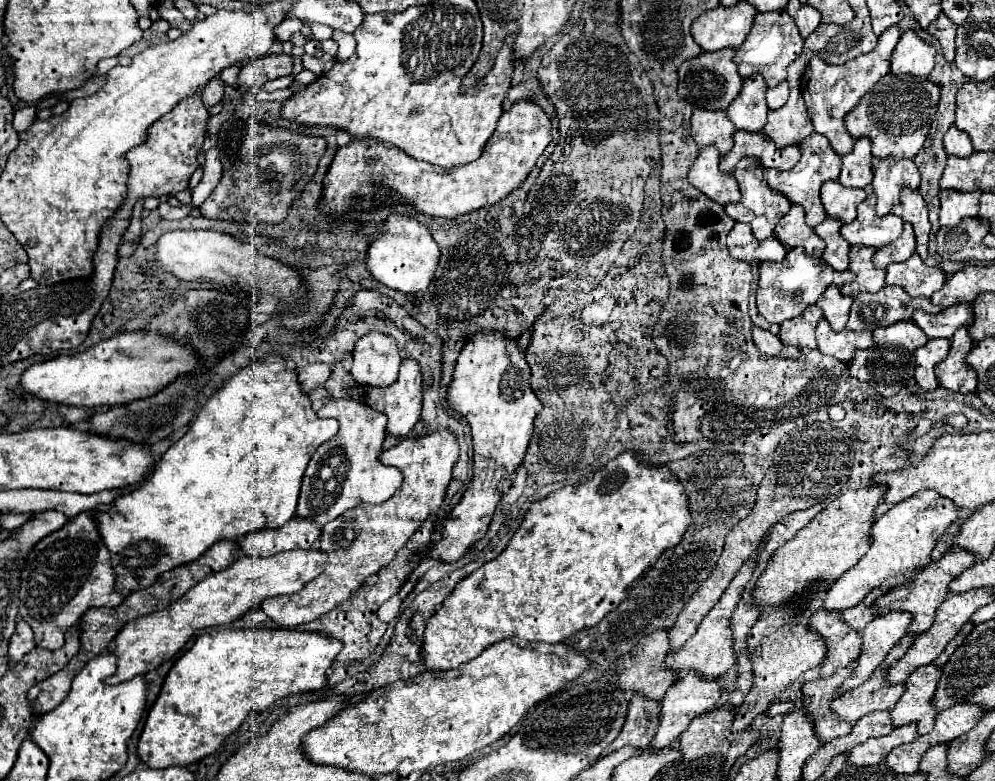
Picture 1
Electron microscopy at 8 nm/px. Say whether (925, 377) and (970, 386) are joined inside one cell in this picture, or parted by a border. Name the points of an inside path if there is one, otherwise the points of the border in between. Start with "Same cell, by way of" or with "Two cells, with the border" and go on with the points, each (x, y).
Two cells, with the border (939, 385), (935, 369), (937, 369), (937, 365), (940, 364), (940, 362), (943, 362), (948, 357), (951, 348), (951, 339)

